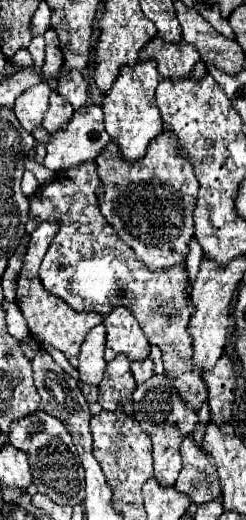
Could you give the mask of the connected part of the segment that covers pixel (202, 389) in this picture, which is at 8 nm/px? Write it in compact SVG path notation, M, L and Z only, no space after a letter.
M84 162L66 172L58 172L52 182L38 186L30 196L30 218L38 222L58 222L58 232L40 266L40 280L50 294L64 300L76 312L108 314L116 306L130 308L148 342L162 350L164 370L174 380L174 386L178 386L180 396L190 408L198 410L198 404L208 398L208 388L202 380L202 370L192 364L188 322L194 304L190 300L186 264L174 264L154 272L142 264L134 256L134 250L118 238L114 228L100 214L96 198L98 188L100 180L94 162Z

